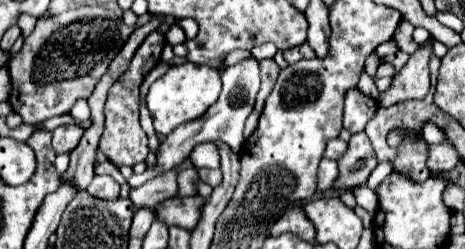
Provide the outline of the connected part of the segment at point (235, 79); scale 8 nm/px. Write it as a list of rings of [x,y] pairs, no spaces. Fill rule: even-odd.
[[[245,58],[241,62],[237,62],[235,66],[229,66],[223,70],[221,74],[221,80],[223,80],[223,90],[219,94],[219,100],[217,104],[209,106],[209,112],[205,112],[205,116],[199,116],[197,120],[191,120],[189,124],[181,124],[181,128],[175,128],[161,144],[159,148],[159,154],[157,154],[157,168],[155,170],[147,170],[145,174],[133,174],[127,184],[131,188],[137,188],[141,184],[145,184],[149,178],[153,176],[159,176],[167,170],[171,170],[173,166],[181,164],[189,154],[191,150],[201,144],[201,142],[215,142],[215,140],[221,140],[225,142],[227,146],[231,146],[235,152],[239,152],[239,148],[243,146],[245,138],[243,138],[243,128],[245,128],[245,120],[247,116],[251,114],[253,110],[253,102],[255,102],[255,96],[259,92],[259,84],[261,84],[261,78],[259,78],[259,62],[257,58]]]

